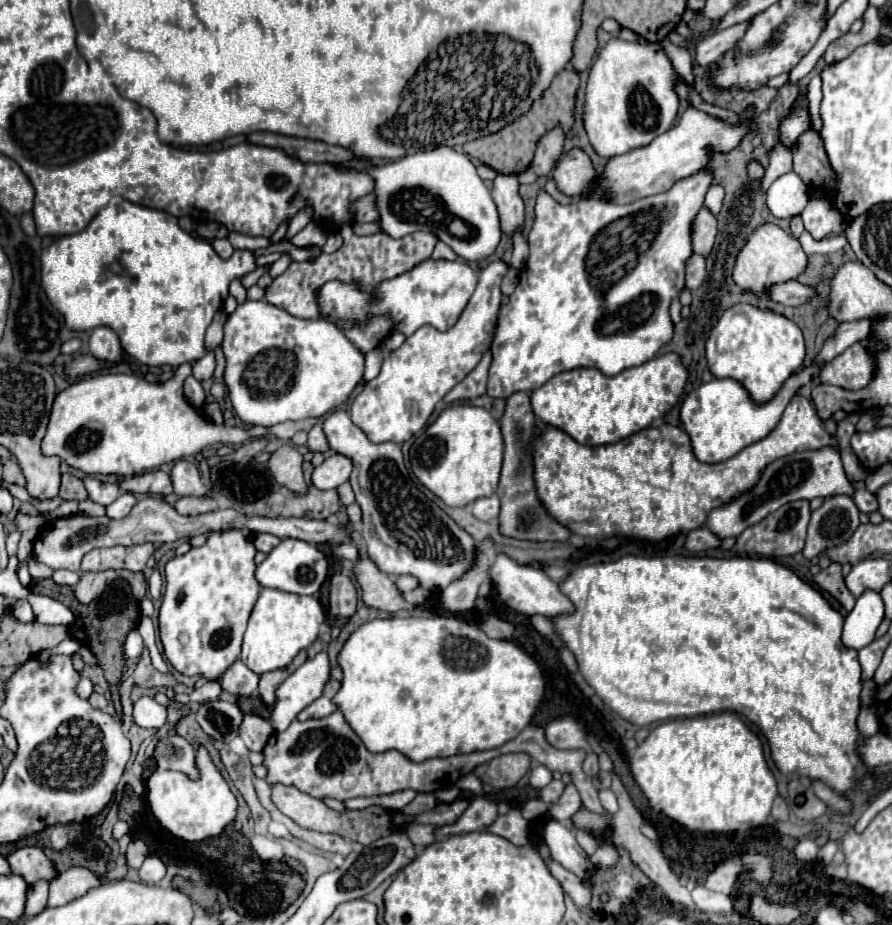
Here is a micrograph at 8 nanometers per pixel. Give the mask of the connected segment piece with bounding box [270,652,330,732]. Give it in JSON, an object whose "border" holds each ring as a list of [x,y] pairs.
{"border":[[[328,652],[316,654],[312,660],[306,660],[294,674],[290,674],[276,690],[278,702],[274,704],[270,718],[276,732],[286,730],[302,708],[318,700],[328,680],[330,680]]]}

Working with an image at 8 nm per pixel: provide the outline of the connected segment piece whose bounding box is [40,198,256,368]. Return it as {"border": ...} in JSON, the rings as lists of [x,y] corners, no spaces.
{"border":[[[114,198],[86,226],[86,230],[52,242],[42,252],[40,262],[42,286],[50,302],[54,302],[54,308],[64,314],[70,330],[108,326],[118,334],[122,348],[138,362],[146,366],[170,364],[174,368],[182,362],[194,362],[206,354],[204,332],[224,304],[228,284],[234,278],[242,278],[256,270],[252,250],[234,250],[228,260],[218,258],[206,240],[196,240],[184,232],[172,214],[134,204],[126,198]]]}

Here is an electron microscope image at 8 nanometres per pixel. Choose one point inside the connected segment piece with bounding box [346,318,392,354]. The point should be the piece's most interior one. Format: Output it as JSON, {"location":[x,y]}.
{"location":[364,340]}

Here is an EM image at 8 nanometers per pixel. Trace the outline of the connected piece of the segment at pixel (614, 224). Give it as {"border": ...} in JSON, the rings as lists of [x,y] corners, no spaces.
{"border":[[[700,170],[698,174],[684,178],[682,182],[676,182],[666,194],[656,194],[650,198],[642,198],[638,202],[620,206],[614,202],[602,202],[602,200],[574,200],[568,206],[558,204],[546,190],[538,192],[536,200],[536,220],[528,236],[530,244],[530,256],[526,260],[526,266],[520,272],[520,284],[516,290],[506,298],[506,302],[500,308],[498,318],[498,330],[496,338],[492,342],[492,366],[488,374],[488,396],[492,398],[508,398],[514,392],[532,392],[546,384],[552,376],[574,370],[574,368],[596,368],[606,376],[616,376],[626,368],[640,366],[642,362],[656,356],[656,352],[672,338],[674,324],[670,320],[670,302],[674,296],[678,296],[684,290],[684,262],[692,254],[692,242],[690,242],[690,222],[694,220],[694,214],[704,206],[704,194],[712,186],[712,176],[706,174],[706,170]]]}

